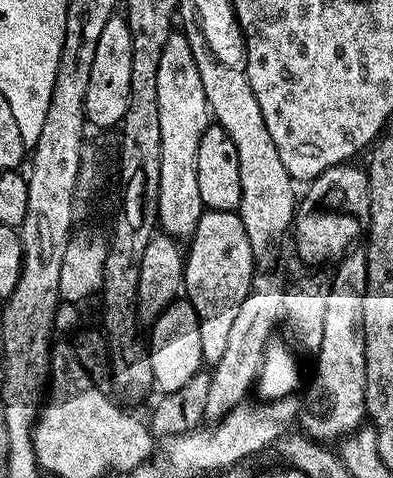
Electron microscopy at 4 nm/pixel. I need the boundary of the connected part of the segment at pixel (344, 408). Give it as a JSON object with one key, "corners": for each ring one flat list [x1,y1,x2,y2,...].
{"corners":[[364,249,349,250,335,268,330,279,323,339,315,353,315,372,298,415,300,429,312,440,324,444,340,441,356,431,367,412,364,302,368,286]]}

